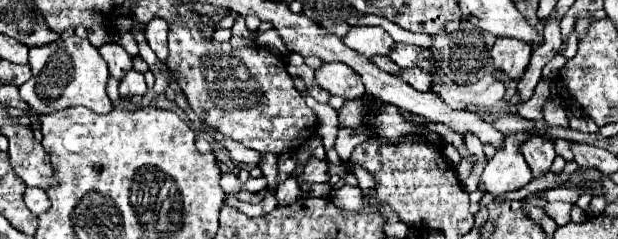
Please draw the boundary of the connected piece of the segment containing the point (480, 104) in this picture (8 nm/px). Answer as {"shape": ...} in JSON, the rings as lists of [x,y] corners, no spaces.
{"shape":[[[436,70],[431,90],[440,94],[440,98],[444,98],[446,104],[450,104],[454,110],[466,110],[470,107],[485,109],[496,104],[502,100],[506,88],[504,82],[494,74],[482,78],[472,86],[456,86],[441,70]]]}

